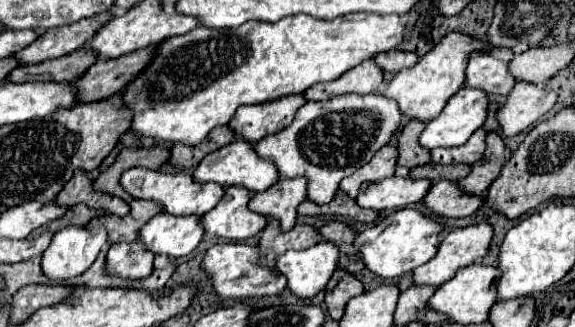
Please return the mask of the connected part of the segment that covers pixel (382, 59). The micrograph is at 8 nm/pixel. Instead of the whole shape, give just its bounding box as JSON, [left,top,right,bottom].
[375,49,419,75]

